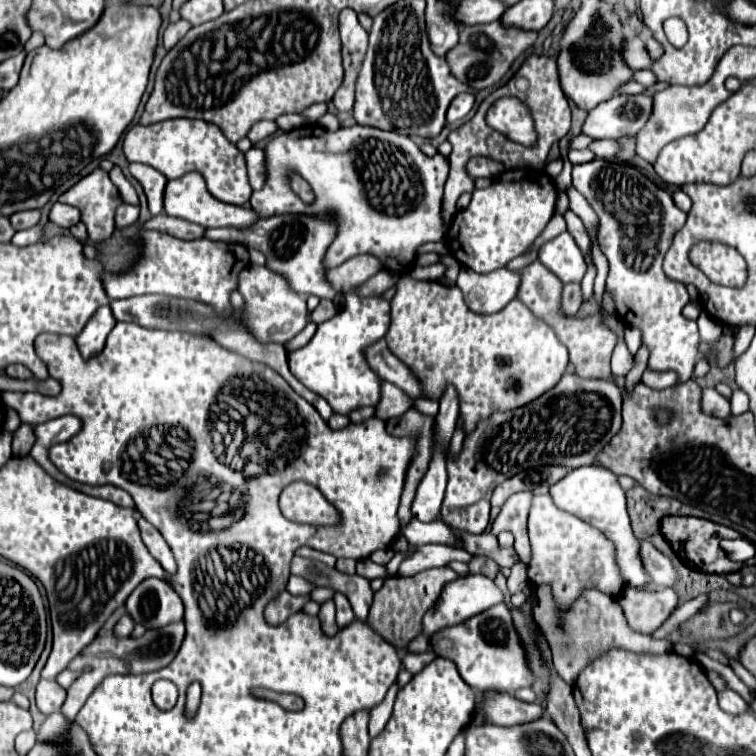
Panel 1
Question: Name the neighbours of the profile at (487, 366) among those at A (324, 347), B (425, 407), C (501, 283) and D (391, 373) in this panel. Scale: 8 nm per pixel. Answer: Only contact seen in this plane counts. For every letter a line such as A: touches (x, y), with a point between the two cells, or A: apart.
A: touches (389, 319)
B: touches (431, 399)
C: touches (477, 312)
D: touches (405, 365)

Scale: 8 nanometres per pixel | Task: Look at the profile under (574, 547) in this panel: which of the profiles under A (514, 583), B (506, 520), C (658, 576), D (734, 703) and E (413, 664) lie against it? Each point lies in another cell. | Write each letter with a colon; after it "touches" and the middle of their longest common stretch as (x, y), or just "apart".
A: touches (525, 572)
B: touches (527, 531)
C: apart
D: apart
E: apart

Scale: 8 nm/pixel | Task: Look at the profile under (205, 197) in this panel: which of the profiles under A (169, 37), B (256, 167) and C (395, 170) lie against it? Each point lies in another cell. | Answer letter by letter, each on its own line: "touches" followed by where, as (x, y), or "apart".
A: apart
B: apart
C: touches (254, 211)

